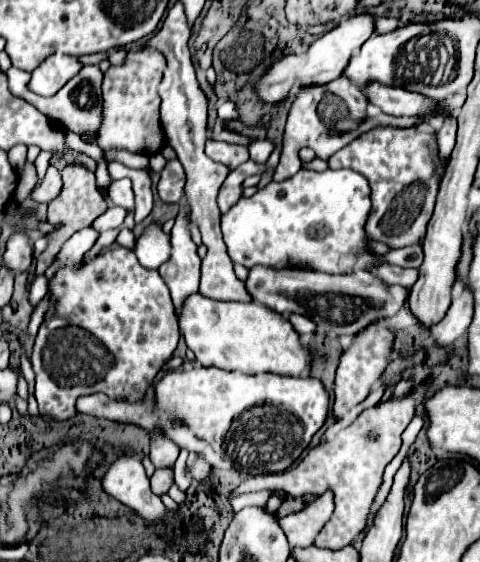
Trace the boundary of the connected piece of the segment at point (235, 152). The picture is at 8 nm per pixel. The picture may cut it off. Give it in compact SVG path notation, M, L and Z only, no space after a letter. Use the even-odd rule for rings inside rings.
M207 139L205 153L207 153L209 159L213 159L217 163L223 163L229 169L237 169L239 165L243 165L249 159L247 147L225 143L225 141L215 141L215 139Z

